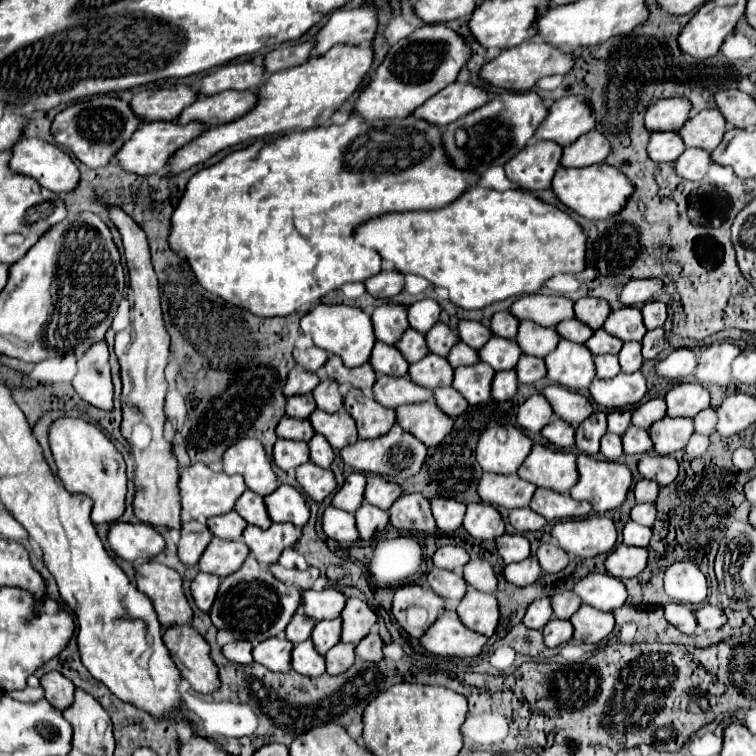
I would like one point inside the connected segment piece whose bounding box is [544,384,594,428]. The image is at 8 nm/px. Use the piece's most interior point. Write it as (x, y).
(571, 406)

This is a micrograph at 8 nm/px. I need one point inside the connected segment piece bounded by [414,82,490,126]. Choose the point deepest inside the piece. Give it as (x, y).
(456, 100)

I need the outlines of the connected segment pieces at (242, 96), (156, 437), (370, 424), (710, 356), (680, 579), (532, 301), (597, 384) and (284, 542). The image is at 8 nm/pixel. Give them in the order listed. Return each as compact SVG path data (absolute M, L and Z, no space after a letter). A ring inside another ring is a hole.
M228 90L214 96L200 96L196 104L188 106L180 114L178 122L188 124L192 120L200 120L206 126L216 126L216 122L226 124L248 114L256 104L258 104L258 94L252 90L244 90L244 92Z
M112 208L112 222L118 226L126 250L128 264L128 302L130 302L130 324L116 334L114 352L118 356L122 368L122 424L120 432L124 440L132 446L132 454L136 458L136 498L134 498L134 514L152 526L168 526L180 528L180 488L178 488L178 462L172 452L172 444L164 438L164 396L166 396L166 378L164 368L168 360L170 336L164 328L162 308L160 308L160 292L158 280L152 266L150 246L144 230L128 218L128 214L120 212L120 208Z
M350 388L344 396L344 408L358 426L358 436L362 440L372 440L376 436L384 436L396 424L396 410L384 408L372 398L366 398L362 390Z
M718 342L708 346L698 360L696 378L700 384L720 384L728 386L732 380L732 360L740 354L740 348L734 342Z
M674 562L664 576L664 590L678 604L702 604L706 600L706 584L706 576L694 562Z
M532 294L518 298L512 304L512 312L518 320L532 320L540 326L556 326L560 320L574 318L574 302L566 296Z
M620 372L618 376L610 380L596 378L590 384L590 394L592 398L604 406L604 408L626 408L632 404L638 404L648 392L648 384L642 372L634 374L624 374Z
M272 524L268 530L246 526L244 542L264 564L276 564L286 548L294 548L300 540L300 530L294 524Z

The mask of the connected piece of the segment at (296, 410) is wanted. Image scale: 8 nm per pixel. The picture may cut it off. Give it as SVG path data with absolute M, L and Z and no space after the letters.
M312 394L308 396L290 396L286 404L286 416L292 418L308 418L316 410L316 402Z

